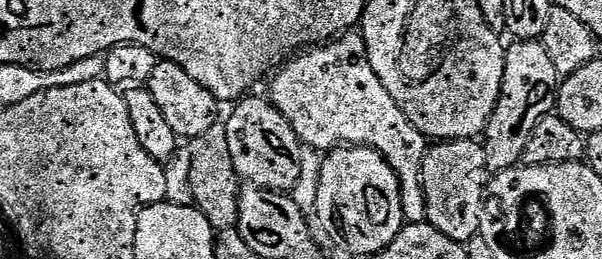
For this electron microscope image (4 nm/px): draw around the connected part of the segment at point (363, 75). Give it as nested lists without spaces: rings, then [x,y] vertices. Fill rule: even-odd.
[[[316,47],[305,55],[298,55],[289,58],[275,72],[277,75],[272,83],[270,102],[288,122],[289,127],[305,148],[317,147],[320,153],[328,153],[347,145],[383,149],[389,156],[399,153],[400,147],[395,143],[396,127],[388,120],[389,104],[386,102],[384,87],[377,81],[371,67],[361,60],[360,64],[350,52],[343,51],[340,47]]]

